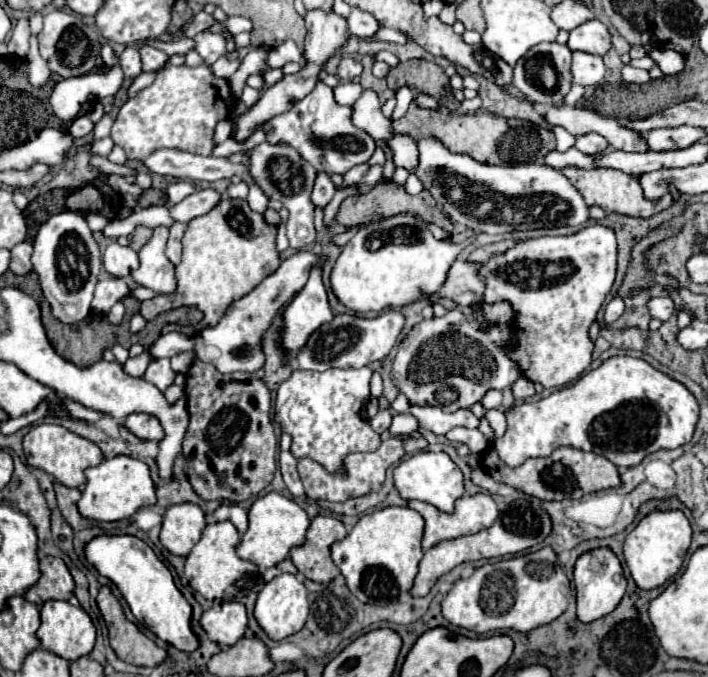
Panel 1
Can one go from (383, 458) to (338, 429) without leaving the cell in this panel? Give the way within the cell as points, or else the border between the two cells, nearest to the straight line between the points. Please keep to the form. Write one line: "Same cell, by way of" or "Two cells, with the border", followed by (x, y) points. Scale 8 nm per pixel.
Two cells, with the border (334, 474), (341, 473), (343, 476), (346, 476), (345, 458), (347, 456), (350, 456), (352, 453), (377, 451), (383, 442)

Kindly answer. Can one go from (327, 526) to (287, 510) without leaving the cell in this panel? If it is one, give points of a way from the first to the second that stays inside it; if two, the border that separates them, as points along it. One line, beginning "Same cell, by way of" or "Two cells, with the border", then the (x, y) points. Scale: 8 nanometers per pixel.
Two cells, with the border (289, 558), (290, 549), (293, 549), (294, 547), (304, 544), (304, 541), (306, 540), (306, 531), (308, 530), (308, 527), (310, 527), (312, 517)

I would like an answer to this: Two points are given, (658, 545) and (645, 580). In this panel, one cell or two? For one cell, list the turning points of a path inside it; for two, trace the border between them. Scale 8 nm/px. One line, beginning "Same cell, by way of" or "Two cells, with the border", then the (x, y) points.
Same cell, by way of (649, 563)

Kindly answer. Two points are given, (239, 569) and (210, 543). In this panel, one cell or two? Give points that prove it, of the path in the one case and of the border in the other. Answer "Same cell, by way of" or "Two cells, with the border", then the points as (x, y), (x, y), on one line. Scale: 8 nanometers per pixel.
Same cell, by way of (220, 555)

